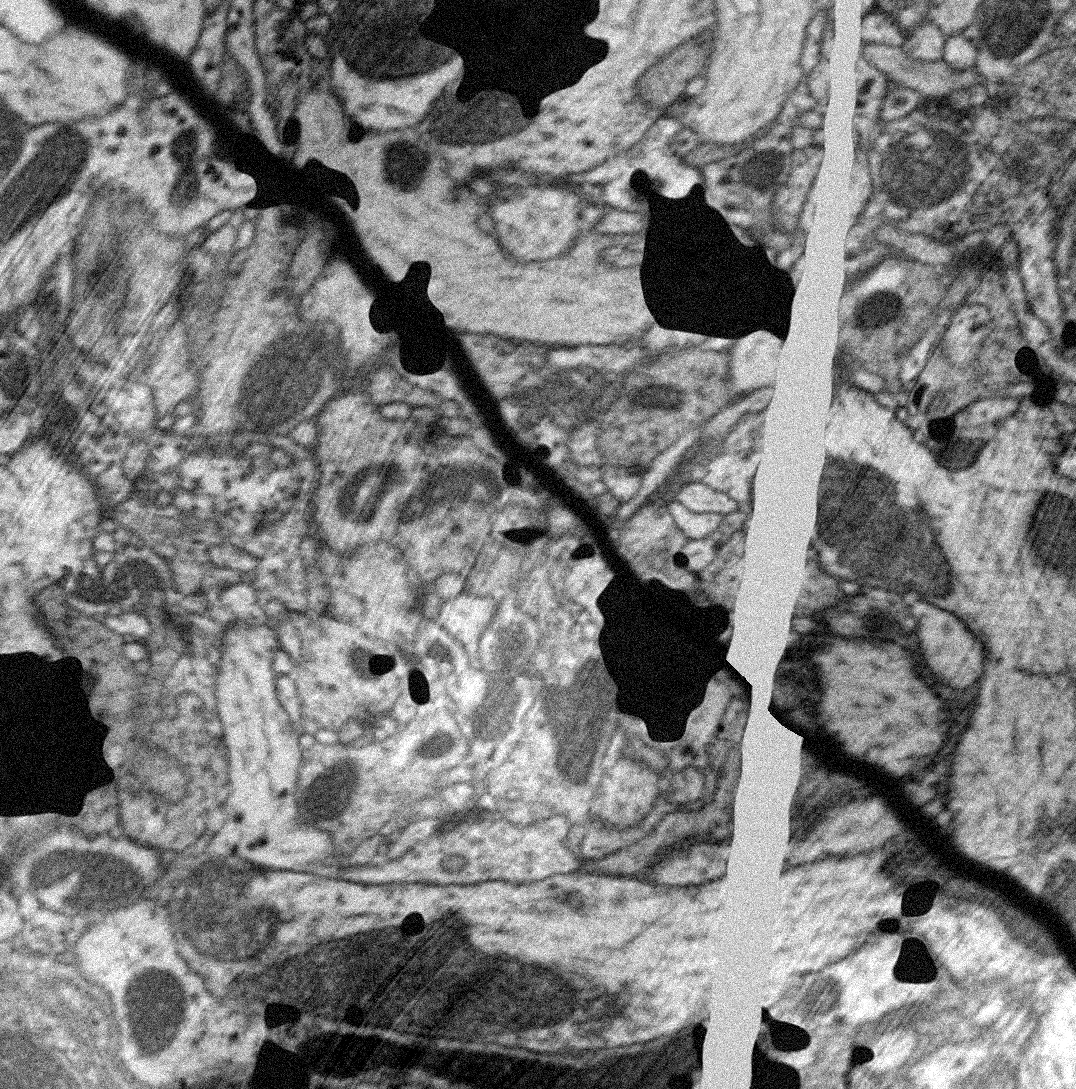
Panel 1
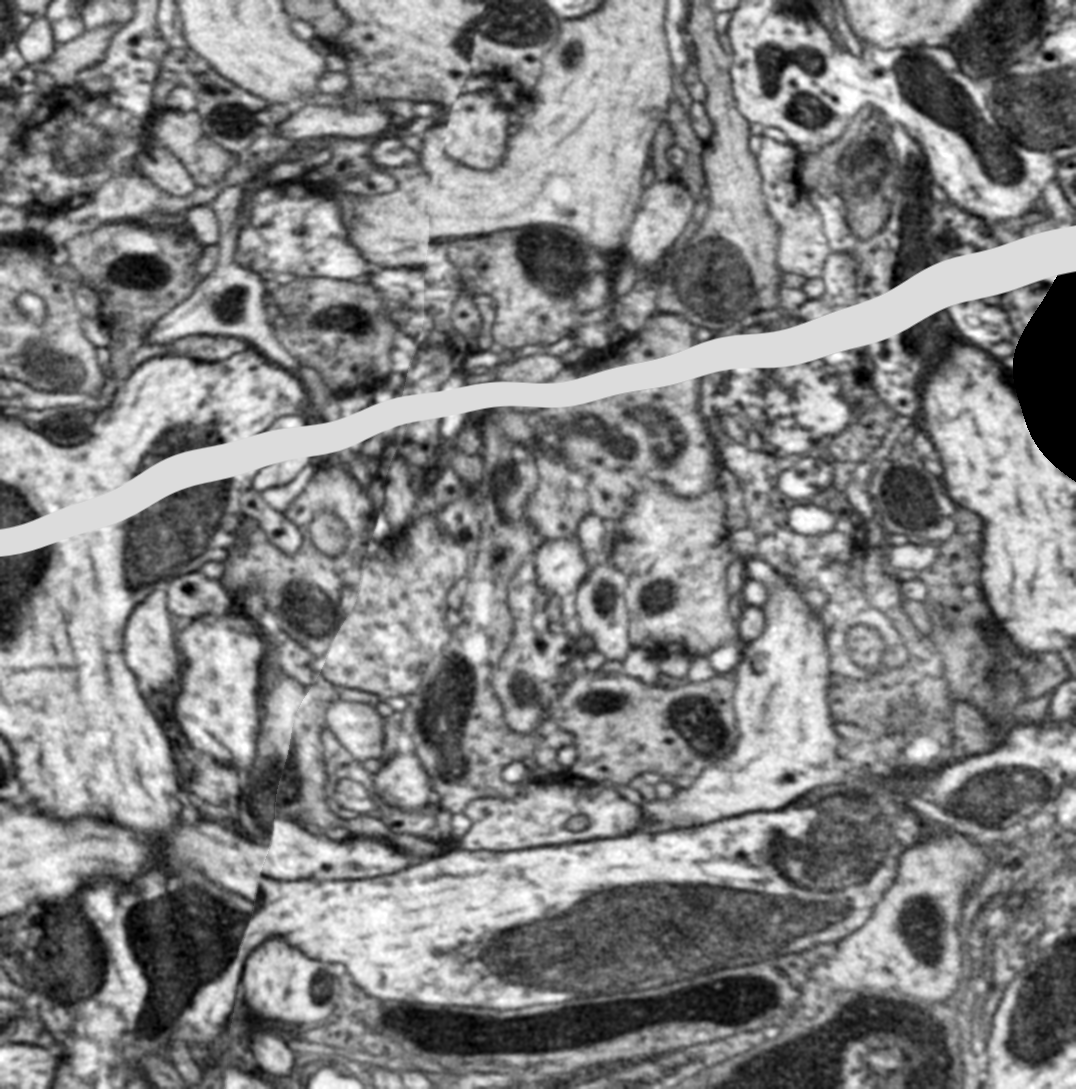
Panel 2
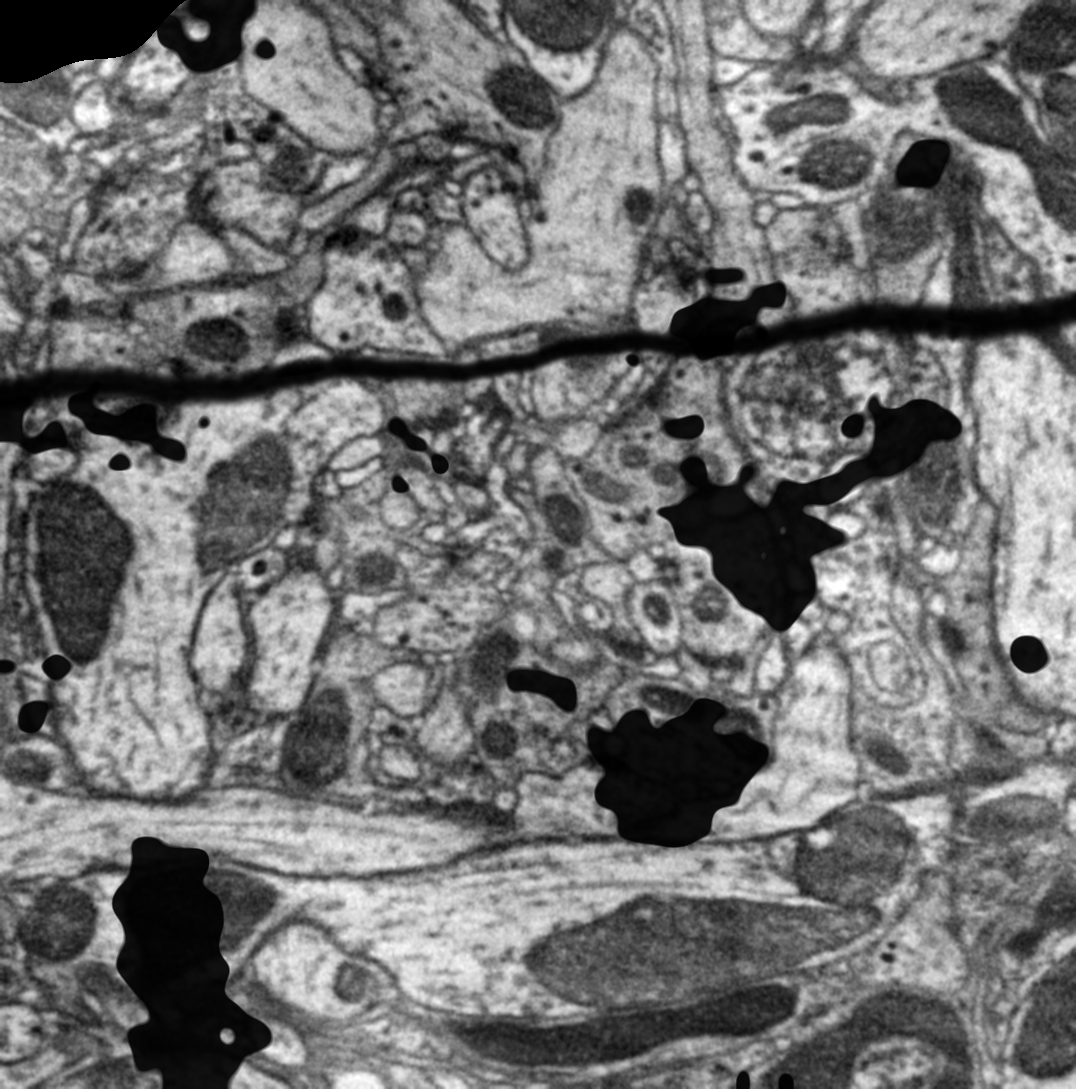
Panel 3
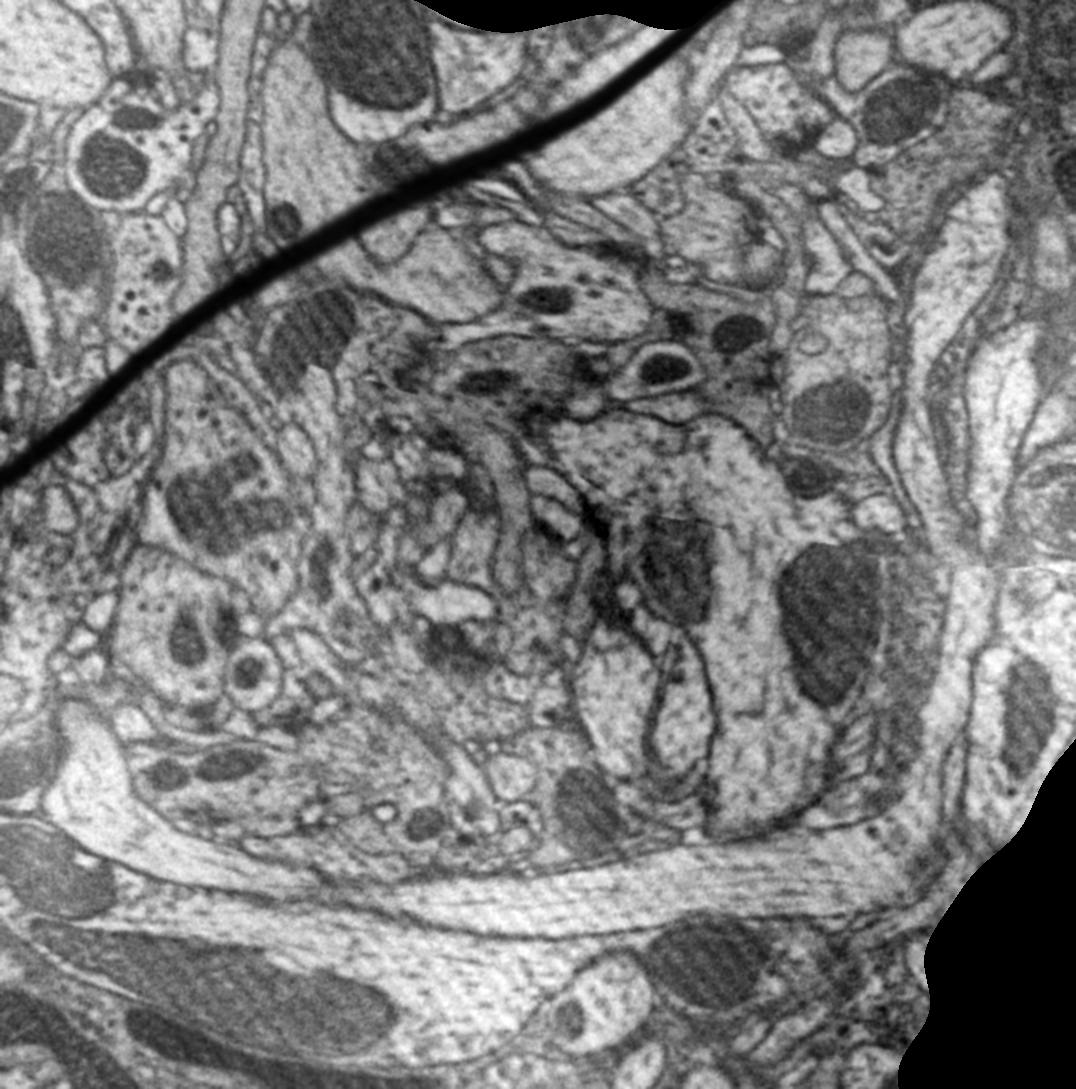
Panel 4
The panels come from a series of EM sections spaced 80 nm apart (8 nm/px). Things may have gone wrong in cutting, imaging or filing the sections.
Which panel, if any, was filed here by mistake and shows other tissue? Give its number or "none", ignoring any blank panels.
none

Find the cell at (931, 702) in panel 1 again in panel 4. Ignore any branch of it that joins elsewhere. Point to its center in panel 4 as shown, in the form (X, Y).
(613, 687)

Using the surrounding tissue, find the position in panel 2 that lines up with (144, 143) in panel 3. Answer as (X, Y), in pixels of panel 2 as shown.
(88, 79)

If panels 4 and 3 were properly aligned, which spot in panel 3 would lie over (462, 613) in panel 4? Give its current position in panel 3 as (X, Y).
(444, 541)

